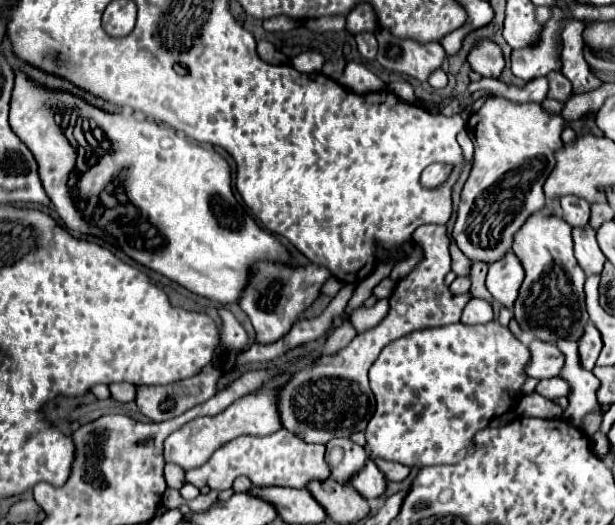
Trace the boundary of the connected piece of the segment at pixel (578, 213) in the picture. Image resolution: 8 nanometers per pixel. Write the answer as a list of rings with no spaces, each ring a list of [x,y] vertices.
[[[566,195],[560,201],[562,207],[562,219],[568,221],[572,227],[586,227],[588,219],[590,219],[590,203],[574,197],[574,195]]]

